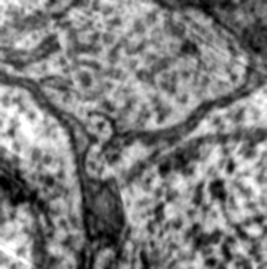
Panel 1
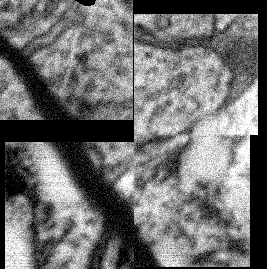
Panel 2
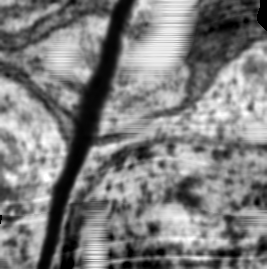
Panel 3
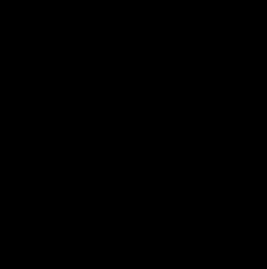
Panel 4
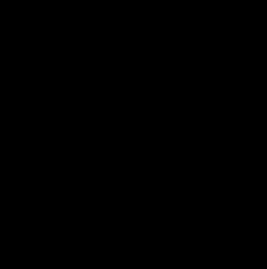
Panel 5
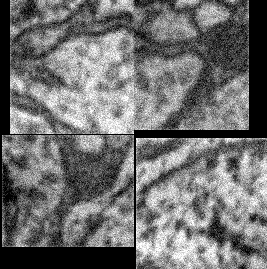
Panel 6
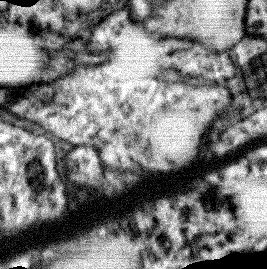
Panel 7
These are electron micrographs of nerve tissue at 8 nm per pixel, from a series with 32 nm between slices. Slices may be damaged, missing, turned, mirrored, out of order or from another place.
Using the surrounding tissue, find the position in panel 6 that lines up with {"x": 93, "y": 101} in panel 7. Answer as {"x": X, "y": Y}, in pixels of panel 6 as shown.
{"x": 84, "y": 78}

